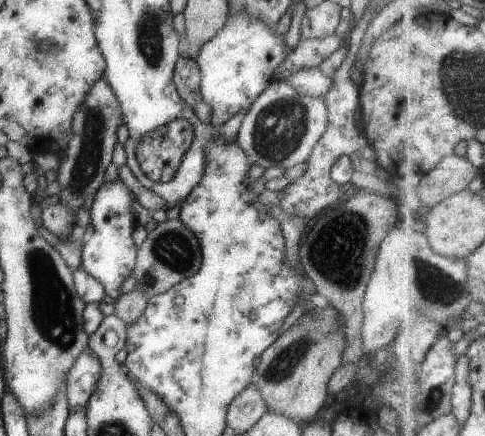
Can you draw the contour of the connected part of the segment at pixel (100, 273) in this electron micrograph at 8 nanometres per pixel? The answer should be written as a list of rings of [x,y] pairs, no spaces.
[[[119,178],[104,180],[98,187],[90,207],[90,223],[80,236],[80,265],[102,285],[105,294],[118,299],[120,285],[130,275],[136,259],[138,247],[132,241],[132,231],[136,228],[135,217],[130,211],[135,195]]]

